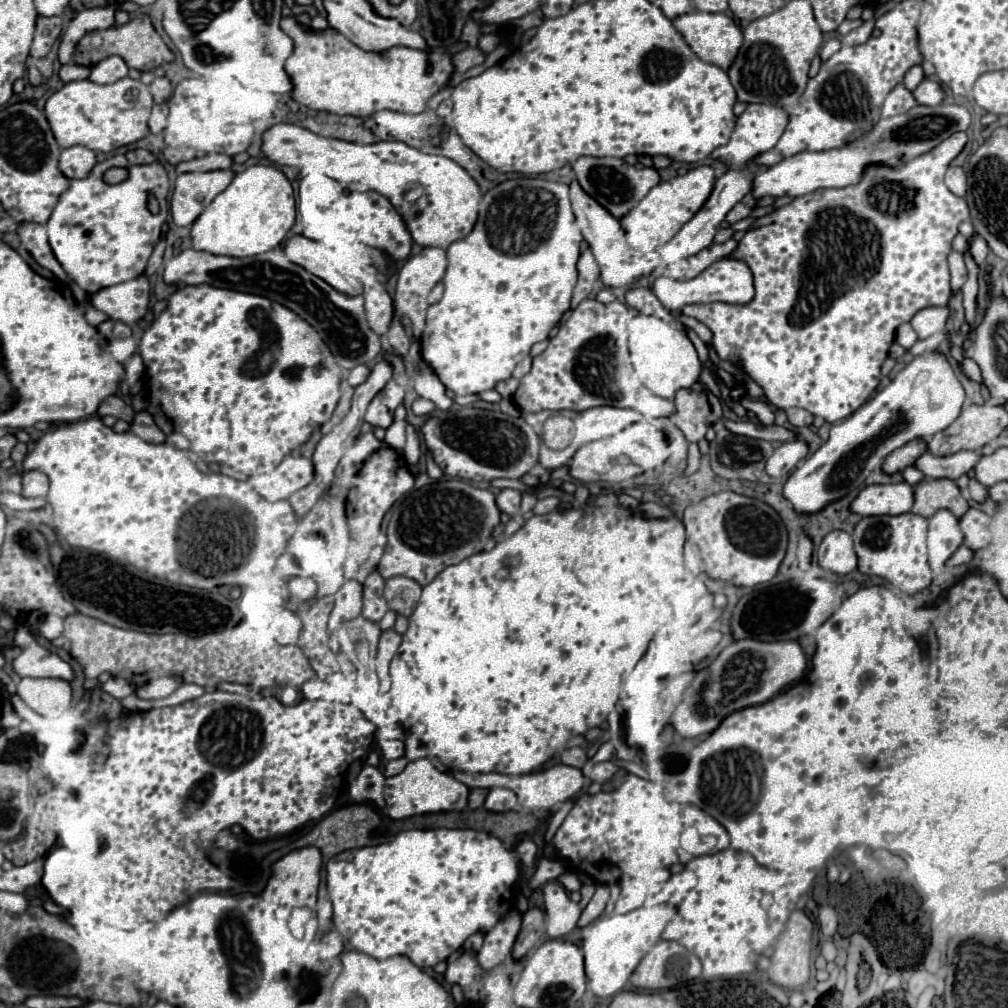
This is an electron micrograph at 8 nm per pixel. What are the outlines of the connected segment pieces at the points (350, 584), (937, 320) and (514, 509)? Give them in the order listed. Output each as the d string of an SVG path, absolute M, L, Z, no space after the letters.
M348 580L336 594L334 594L334 610L328 620L328 630L334 632L346 620L358 618L362 612L362 584L356 580Z
M924 308L912 318L912 328L918 332L918 338L928 338L936 332L944 330L944 322L948 318L948 308Z
M502 490L498 496L496 496L496 504L498 508L508 514L508 516L514 516L518 514L520 510L520 500L522 500L522 494L518 490Z

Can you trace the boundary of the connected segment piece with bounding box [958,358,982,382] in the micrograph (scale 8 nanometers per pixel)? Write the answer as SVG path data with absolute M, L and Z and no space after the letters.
M964 358L958 366L960 366L962 374L964 374L964 376L968 376L970 380L976 380L976 382L980 382L980 380L982 380L982 376L980 376L980 368L978 368L978 364L974 364L974 360Z

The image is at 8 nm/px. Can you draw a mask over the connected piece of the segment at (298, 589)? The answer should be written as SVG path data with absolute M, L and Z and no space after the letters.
M294 578L294 580L290 580L290 590L298 598L310 598L310 596L314 596L314 592L316 592L314 586L316 584L312 580L306 580L306 578Z

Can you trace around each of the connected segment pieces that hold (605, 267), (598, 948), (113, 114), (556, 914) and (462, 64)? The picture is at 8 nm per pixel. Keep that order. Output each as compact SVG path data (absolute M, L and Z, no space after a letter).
M576 180L570 184L570 202L572 202L576 222L582 230L582 236L584 236L588 248L592 250L592 254L596 256L596 262L600 266L600 280L604 286L608 286L610 290L624 290L624 288L632 286L634 282L638 282L640 278L648 276L658 266L660 256L656 252L650 252L650 254L636 252L628 244L618 218L610 216L610 212L606 212L606 208L602 208L594 198L590 198Z
M672 906L638 908L620 916L602 916L588 924L582 938L582 952L590 990L600 998L618 994L626 986L642 956L660 940L664 926L674 914L676 910Z
M122 78L114 84L94 84L92 80L80 80L80 82L68 82L64 84L60 90L56 90L44 106L44 114L46 120L50 122L50 128L54 132L54 138L58 140L58 144L62 148L70 148L70 146L86 146L90 150L96 152L112 152L116 148L128 146L132 142L142 140L144 136L150 134L148 130L148 116L150 116L150 108L154 106L150 88L146 84L142 84L140 80L132 80L132 78Z
M552 880L546 882L542 888L544 894L544 906L546 906L546 934L550 938L560 938L566 936L576 928L576 922L588 904L592 896L582 896L580 902L572 902L566 888Z
M464 48L462 52L454 54L454 66L456 66L456 72L464 74L464 72L470 70L472 66L482 64L484 58L486 58L486 54L484 54L480 48Z

